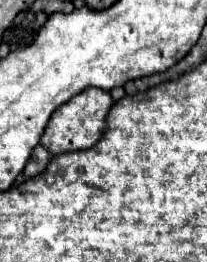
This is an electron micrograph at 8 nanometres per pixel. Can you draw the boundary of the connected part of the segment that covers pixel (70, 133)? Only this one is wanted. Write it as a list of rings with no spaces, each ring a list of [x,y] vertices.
[[[94,87],[88,89],[88,91],[82,91],[80,95],[76,95],[68,103],[60,105],[52,113],[52,119],[48,121],[46,131],[44,131],[42,139],[40,139],[40,143],[46,147],[46,151],[50,155],[60,155],[60,153],[68,153],[68,151],[90,149],[104,135],[106,115],[108,115],[110,107],[112,107],[110,93],[94,89]]]

